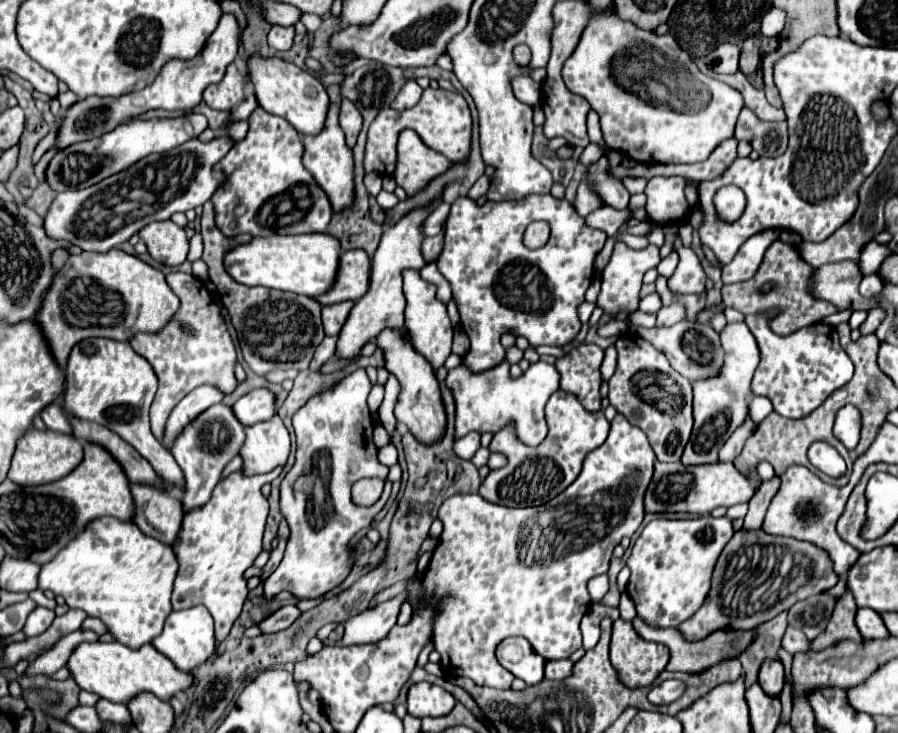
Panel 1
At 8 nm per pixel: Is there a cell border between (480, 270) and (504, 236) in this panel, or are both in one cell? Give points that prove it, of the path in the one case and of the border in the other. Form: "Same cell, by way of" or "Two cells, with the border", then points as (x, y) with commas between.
Same cell, by way of (482, 248)

